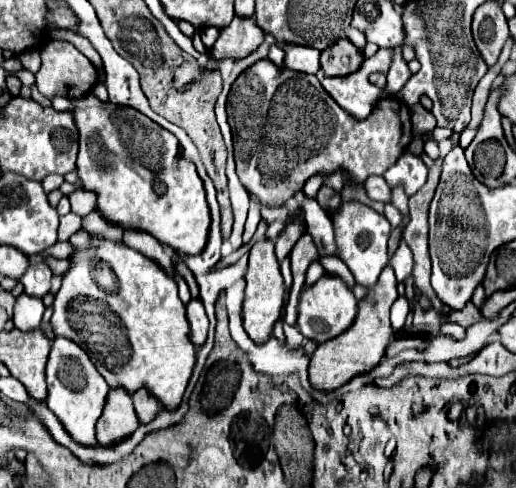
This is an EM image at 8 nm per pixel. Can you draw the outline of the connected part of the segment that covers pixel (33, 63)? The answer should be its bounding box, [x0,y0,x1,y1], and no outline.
[18,49,40,73]

